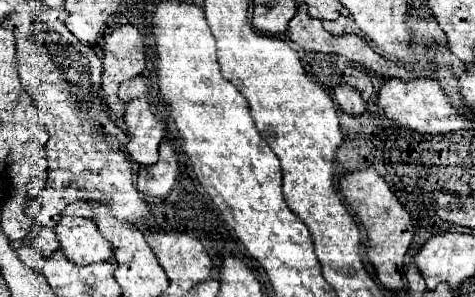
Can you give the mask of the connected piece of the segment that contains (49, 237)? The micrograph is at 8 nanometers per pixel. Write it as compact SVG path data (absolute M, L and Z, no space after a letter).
M41 230L35 238L35 248L45 256L45 258L51 258L51 254L55 250L59 250L59 238L55 236L53 230Z

